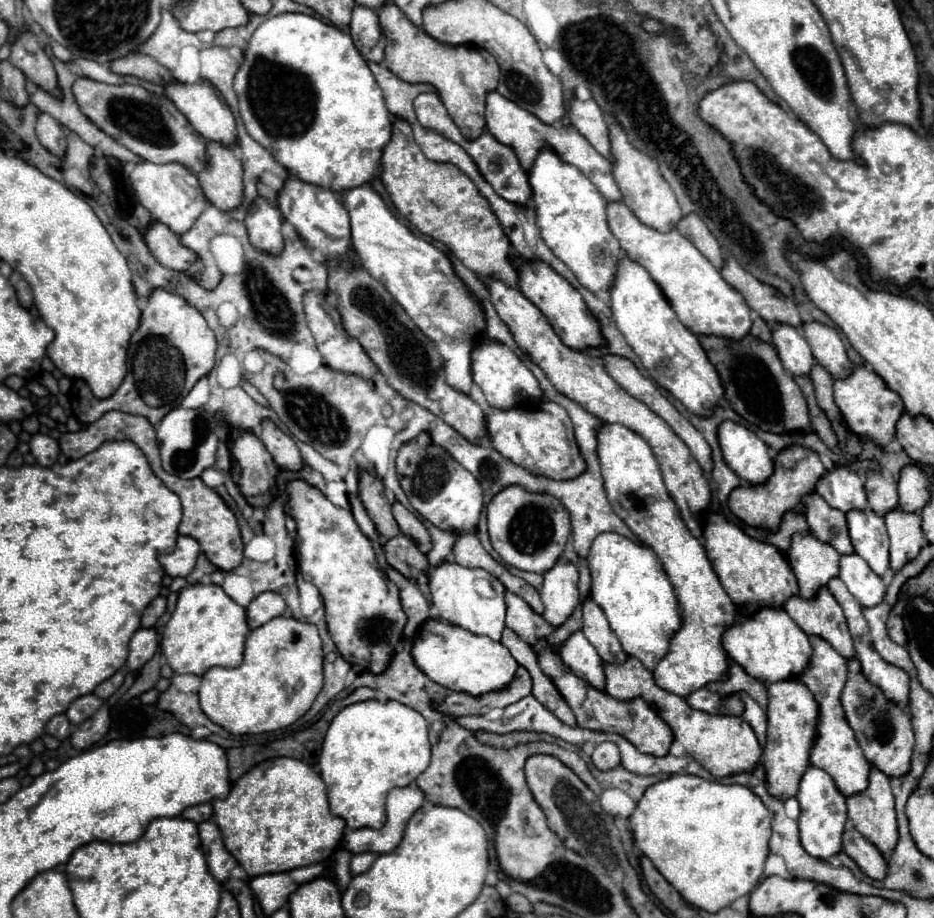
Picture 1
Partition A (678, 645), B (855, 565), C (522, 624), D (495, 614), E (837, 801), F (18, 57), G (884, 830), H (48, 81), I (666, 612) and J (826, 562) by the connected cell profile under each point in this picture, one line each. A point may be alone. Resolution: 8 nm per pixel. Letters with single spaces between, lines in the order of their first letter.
A
B
C
D
E
F H
G
I
J

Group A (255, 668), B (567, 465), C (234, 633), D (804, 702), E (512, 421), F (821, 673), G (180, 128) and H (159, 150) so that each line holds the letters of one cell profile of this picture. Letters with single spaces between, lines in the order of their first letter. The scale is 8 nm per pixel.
A
B E
C
D
F
G H

